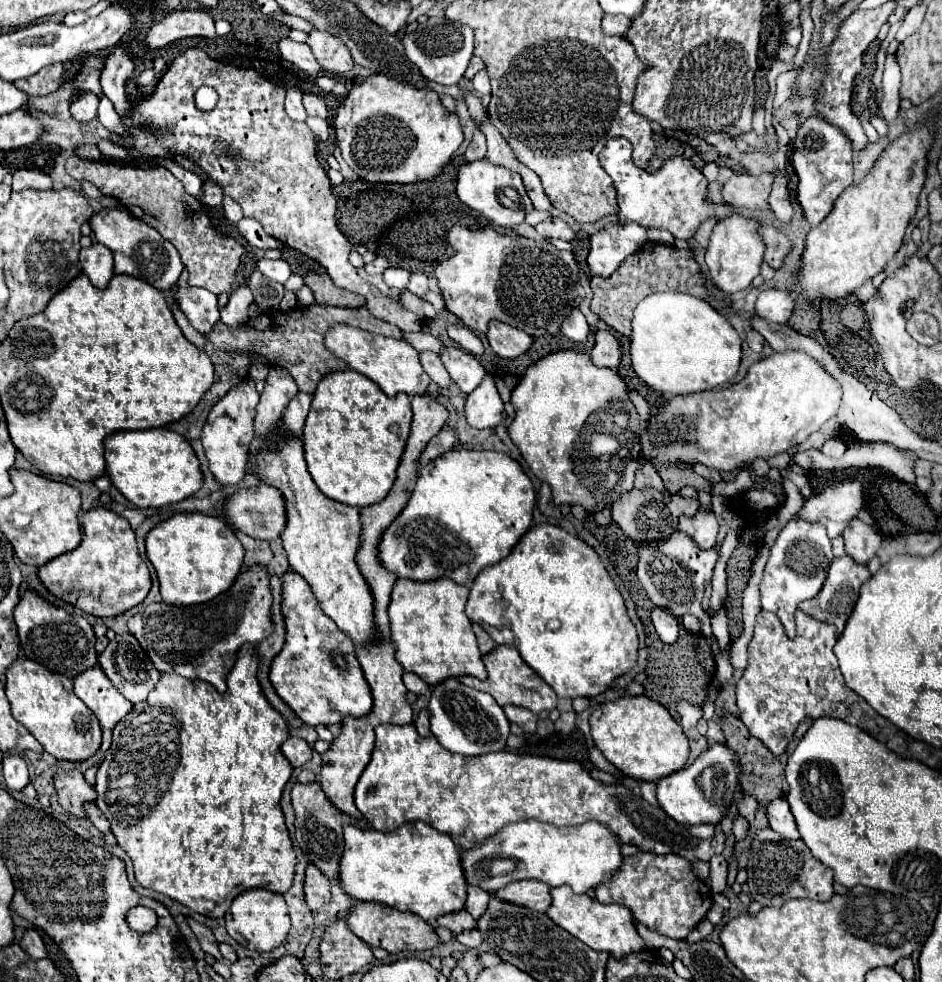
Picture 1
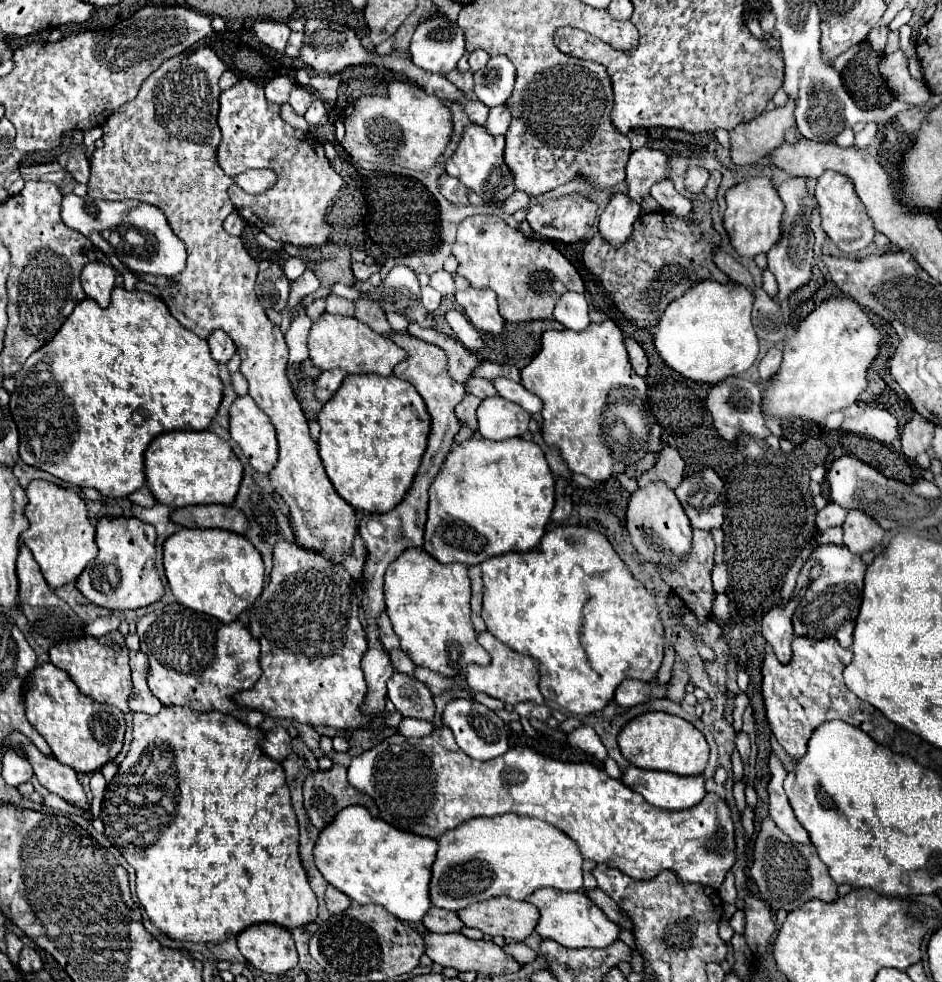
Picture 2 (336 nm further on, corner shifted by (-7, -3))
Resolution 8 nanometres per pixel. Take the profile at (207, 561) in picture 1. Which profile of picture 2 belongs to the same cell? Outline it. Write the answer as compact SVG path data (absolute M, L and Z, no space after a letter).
M181 528L163 544L163 566L173 596L185 608L211 614L221 622L233 622L263 590L265 570L257 548L239 534L227 530Z

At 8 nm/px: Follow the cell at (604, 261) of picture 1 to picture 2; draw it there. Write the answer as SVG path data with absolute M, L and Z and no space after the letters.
M611 194L607 208L599 218L599 232L611 246L621 246L633 232L633 222L639 218L641 206L627 194Z

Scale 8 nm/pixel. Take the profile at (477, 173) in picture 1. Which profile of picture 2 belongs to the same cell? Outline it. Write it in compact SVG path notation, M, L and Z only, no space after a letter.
M469 124L463 130L461 142L457 150L453 152L451 158L445 160L447 174L457 176L469 190L477 192L483 200L487 202L501 202L513 194L513 176L509 168L503 162L503 148L505 148L505 138L503 136L491 136L483 126Z

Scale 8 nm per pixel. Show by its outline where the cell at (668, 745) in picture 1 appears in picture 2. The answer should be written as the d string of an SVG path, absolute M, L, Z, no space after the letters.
M647 712L633 718L617 736L621 754L637 768L663 770L679 776L699 776L703 774L709 760L709 744L705 736L687 720L665 714L665 712Z

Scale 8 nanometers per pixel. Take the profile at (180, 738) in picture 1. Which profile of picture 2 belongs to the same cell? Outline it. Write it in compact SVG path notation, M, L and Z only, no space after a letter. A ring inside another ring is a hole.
M163 706L159 714L147 716L137 712L133 718L133 744L127 758L119 764L119 772L113 776L105 790L105 800L101 808L101 820L105 824L105 836L111 844L121 852L121 856L135 868L135 890L141 906L145 908L151 924L169 936L171 940L179 942L199 942L199 944L221 944L231 936L241 934L245 928L253 924L277 924L287 930L307 926L317 918L317 898L307 882L307 874L301 866L299 858L299 828L297 818L291 806L289 788L285 782L285 774L279 762L267 758L261 748L259 740L263 732L259 728L251 728L241 724L237 718L227 714L211 714L211 712L195 712L191 708L179 706ZM135 764L145 766L147 770L141 776L143 782L135 782Z

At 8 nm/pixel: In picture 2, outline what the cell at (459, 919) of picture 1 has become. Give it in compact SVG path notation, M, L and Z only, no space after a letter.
M431 906L427 910L427 914L423 916L421 924L429 930L429 932L461 932L463 922L457 918L455 912L443 910L443 908L435 908Z

